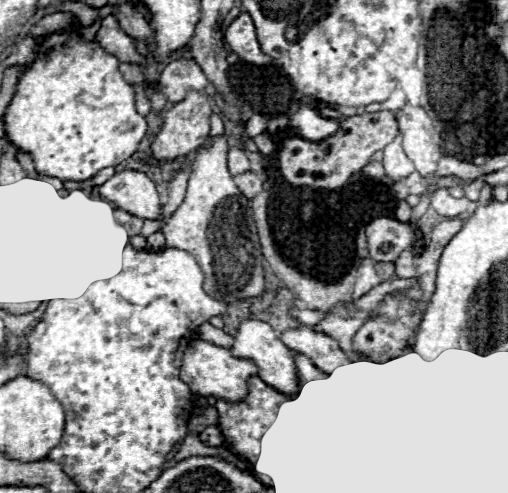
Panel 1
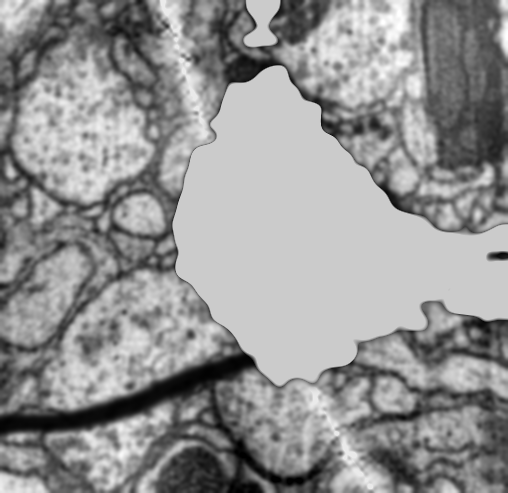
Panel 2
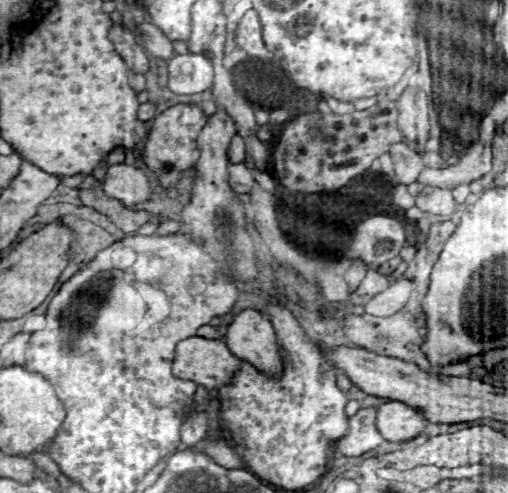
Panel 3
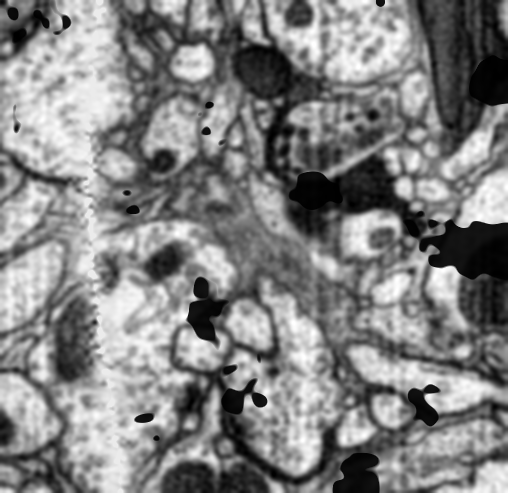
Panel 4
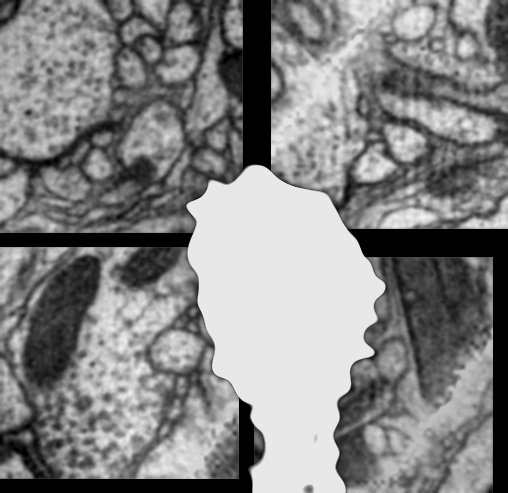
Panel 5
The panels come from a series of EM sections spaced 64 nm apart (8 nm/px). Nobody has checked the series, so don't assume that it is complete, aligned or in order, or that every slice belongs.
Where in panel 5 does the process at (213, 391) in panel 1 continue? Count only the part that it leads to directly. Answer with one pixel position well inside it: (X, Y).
(177, 351)

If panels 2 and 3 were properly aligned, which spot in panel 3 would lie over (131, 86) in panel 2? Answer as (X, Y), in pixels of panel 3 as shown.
(123, 68)

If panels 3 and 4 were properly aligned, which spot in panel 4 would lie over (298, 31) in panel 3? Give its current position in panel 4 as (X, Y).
(298, 21)

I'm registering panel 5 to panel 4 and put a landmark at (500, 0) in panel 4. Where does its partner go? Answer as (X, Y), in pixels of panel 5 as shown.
(478, 276)

